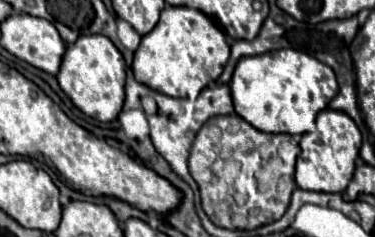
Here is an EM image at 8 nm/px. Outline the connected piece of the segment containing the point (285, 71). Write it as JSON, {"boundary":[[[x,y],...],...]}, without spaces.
{"boundary":[[[279,49],[257,57],[243,57],[235,67],[229,87],[237,115],[259,131],[289,135],[313,131],[317,113],[323,111],[337,95],[333,69],[295,49]]]}

